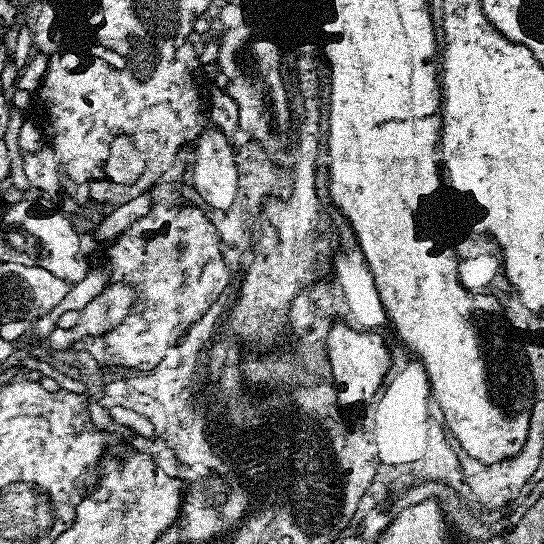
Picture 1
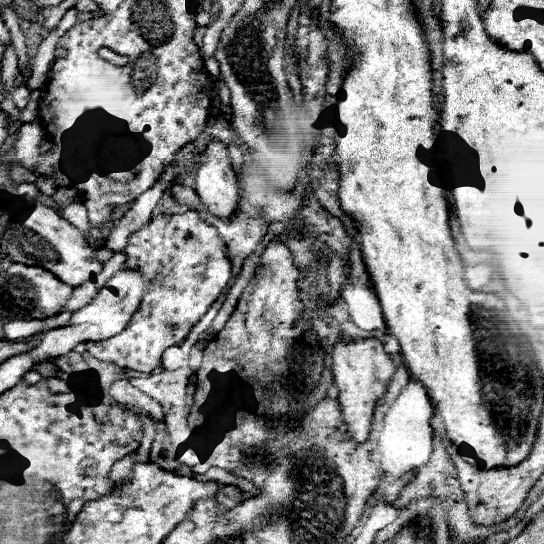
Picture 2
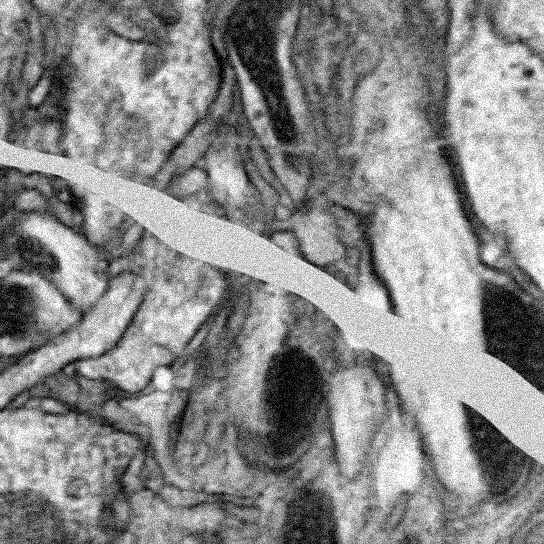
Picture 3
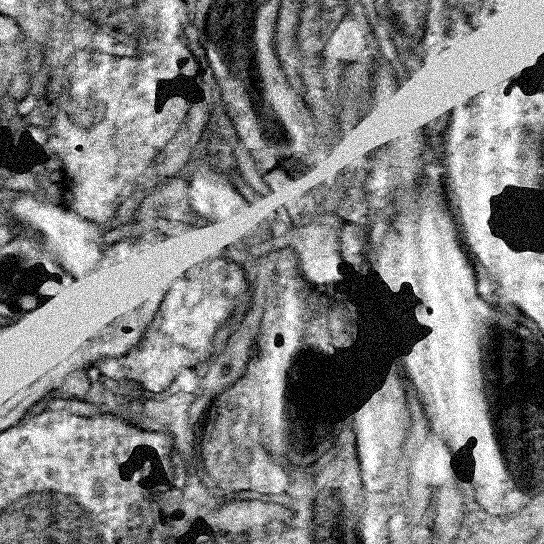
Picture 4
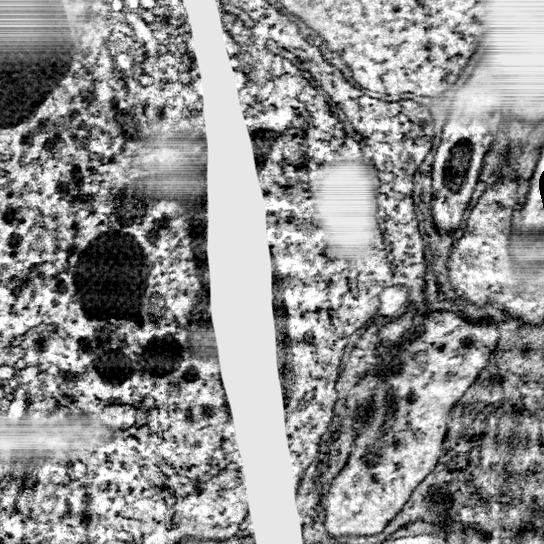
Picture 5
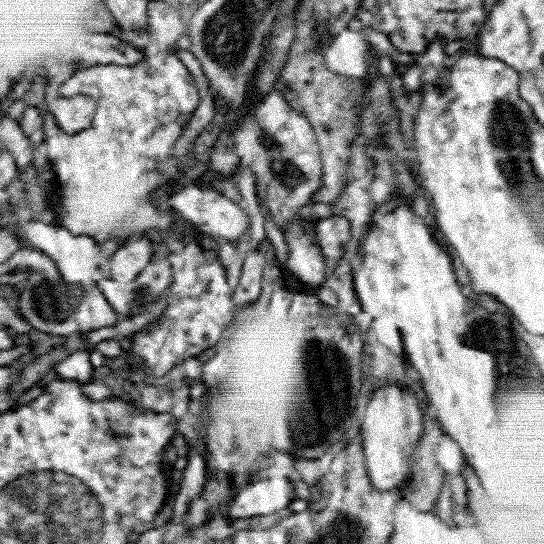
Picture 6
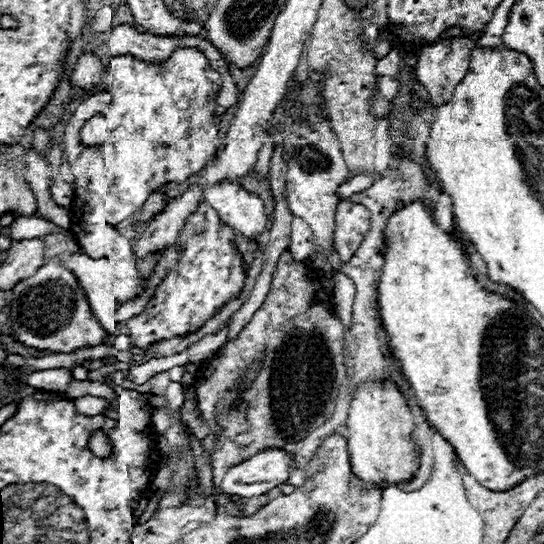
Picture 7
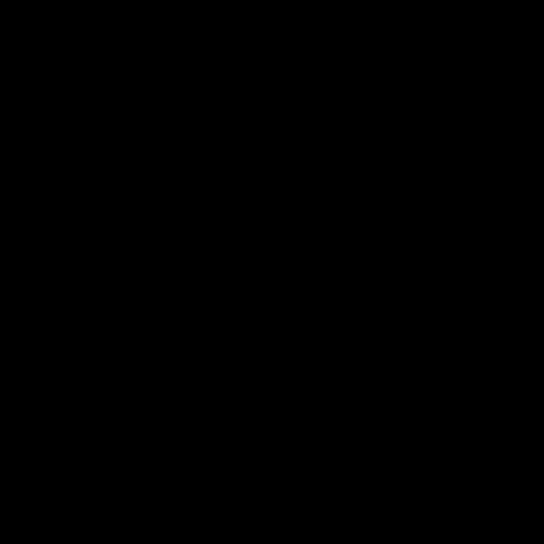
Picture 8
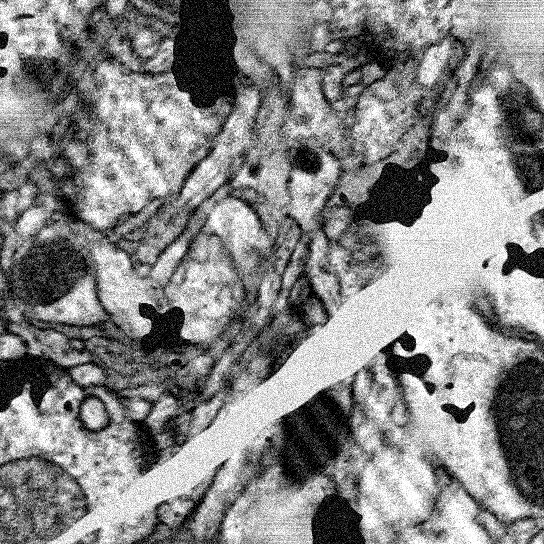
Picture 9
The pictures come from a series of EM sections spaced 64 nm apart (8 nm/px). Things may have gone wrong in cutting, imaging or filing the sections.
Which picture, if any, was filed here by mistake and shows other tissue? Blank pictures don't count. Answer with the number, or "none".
5

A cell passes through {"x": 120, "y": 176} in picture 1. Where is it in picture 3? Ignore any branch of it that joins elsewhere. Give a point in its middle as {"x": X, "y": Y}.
{"x": 114, "y": 117}

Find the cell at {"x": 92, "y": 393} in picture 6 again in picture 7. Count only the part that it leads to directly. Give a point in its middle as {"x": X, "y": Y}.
{"x": 88, "y": 405}

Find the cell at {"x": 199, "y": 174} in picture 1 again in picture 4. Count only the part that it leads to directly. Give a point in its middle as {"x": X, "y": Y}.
{"x": 212, "y": 196}

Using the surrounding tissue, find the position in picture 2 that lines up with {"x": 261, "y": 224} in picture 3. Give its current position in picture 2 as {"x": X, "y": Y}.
{"x": 253, "y": 240}

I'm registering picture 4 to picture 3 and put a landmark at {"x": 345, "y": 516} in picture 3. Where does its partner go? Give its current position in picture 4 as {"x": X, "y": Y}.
{"x": 368, "y": 513}

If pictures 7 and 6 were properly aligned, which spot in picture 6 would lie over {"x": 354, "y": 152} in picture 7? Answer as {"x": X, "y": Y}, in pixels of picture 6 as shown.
{"x": 337, "y": 165}

